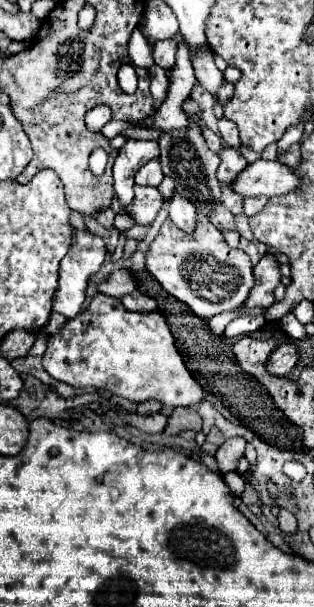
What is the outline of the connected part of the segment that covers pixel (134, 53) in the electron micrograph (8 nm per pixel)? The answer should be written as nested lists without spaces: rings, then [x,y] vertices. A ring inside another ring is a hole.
[[[134,29],[130,43],[128,43],[128,57],[136,67],[152,67],[154,59],[152,59],[152,49],[148,45],[148,41],[142,37],[140,29]]]

